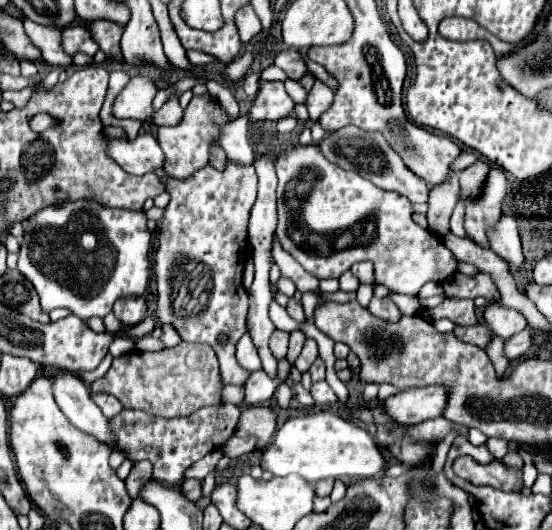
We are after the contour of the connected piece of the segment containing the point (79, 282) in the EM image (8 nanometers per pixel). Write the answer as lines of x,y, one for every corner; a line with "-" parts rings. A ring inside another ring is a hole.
76,200
76,202
68,202
68,204
62,204
62,206
48,206
40,212
36,212
32,218
28,218
24,222
24,228
26,228
26,234
22,238
22,248
20,248
20,258
18,258
18,270
34,284
38,296
40,296
40,304
42,304
42,310
44,312
52,312
54,308
68,308
72,314
80,316
82,320
88,320
88,318
104,318
106,314
112,312
112,306
118,298
122,296
142,296
146,286
148,286
148,276
150,276
150,260
148,260
148,254
150,254
150,246
152,246
152,236
146,228
146,218
144,218
144,212
130,212
130,210
112,210
112,208
104,208
92,200

